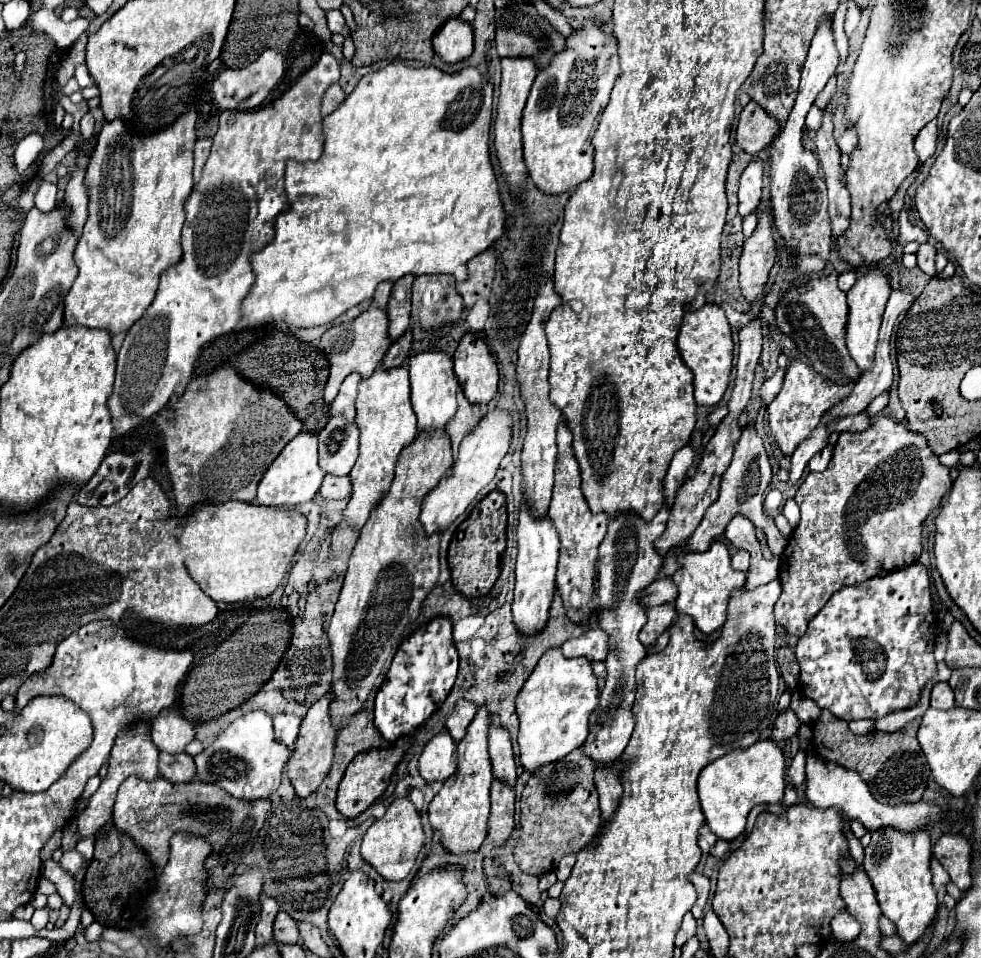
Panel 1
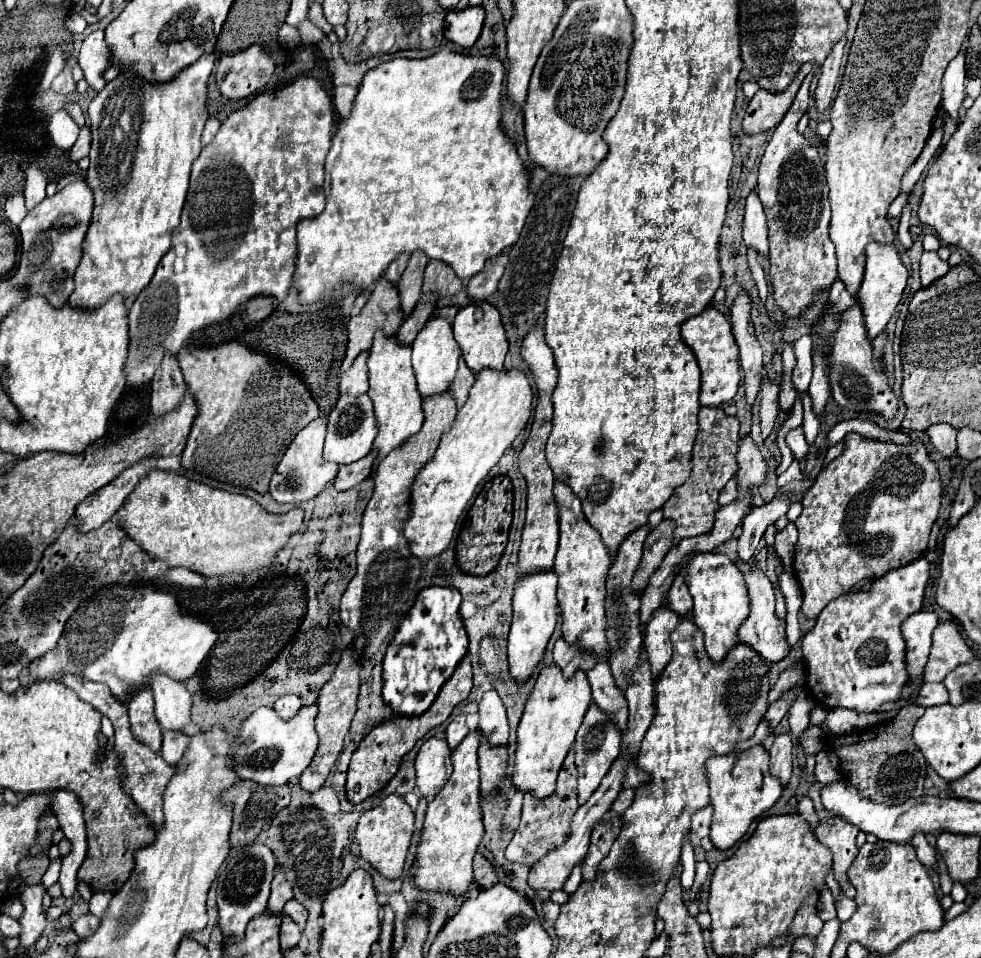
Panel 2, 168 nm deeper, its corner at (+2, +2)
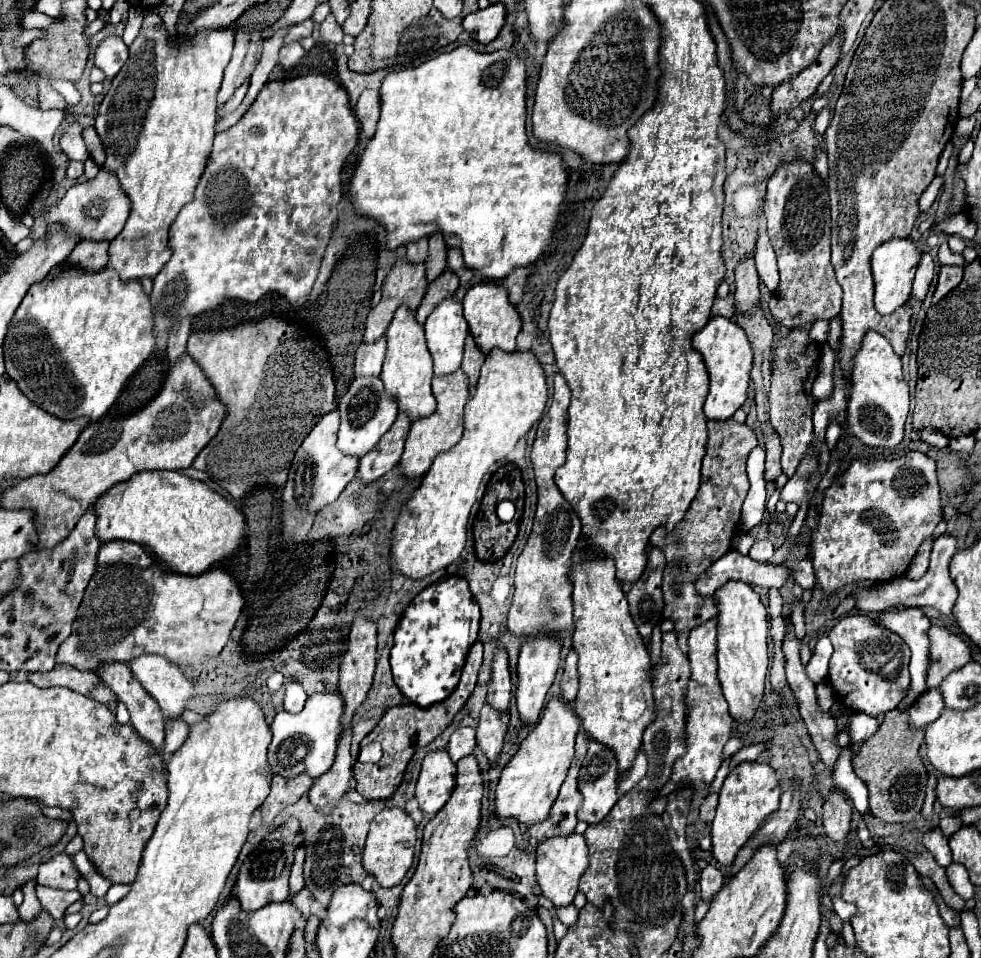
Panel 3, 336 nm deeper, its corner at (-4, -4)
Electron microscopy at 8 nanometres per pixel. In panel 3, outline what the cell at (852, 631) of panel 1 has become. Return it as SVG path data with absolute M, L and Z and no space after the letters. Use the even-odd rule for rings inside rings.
M869 615L843 617L829 633L829 639L835 647L829 661L829 683L837 689L839 699L853 711L863 711L871 717L879 717L903 701L909 677L909 659L911 651L899 635L891 633L885 627L875 625Z

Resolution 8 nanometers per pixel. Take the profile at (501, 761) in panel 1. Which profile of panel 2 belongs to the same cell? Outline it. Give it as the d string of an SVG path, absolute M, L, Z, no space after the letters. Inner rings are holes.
M495 691L483 695L479 703L479 729L493 741L493 745L509 743L509 723L505 715L505 707Z

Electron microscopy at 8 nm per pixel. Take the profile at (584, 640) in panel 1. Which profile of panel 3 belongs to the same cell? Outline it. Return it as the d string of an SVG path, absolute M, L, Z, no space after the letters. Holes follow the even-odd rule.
M571 649L565 661L565 671L561 677L561 695L565 701L575 701L577 695L577 687L579 687L579 677L577 677L577 653Z

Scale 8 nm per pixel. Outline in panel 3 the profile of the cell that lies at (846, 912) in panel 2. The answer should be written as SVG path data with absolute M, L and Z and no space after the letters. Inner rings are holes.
M833 897L833 909L841 917L841 921L849 921L853 917L851 913L855 913L855 905L843 901L841 897Z

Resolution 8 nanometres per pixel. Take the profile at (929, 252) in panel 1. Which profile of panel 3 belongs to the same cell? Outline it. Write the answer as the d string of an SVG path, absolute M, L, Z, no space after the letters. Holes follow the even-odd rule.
M943 265L941 273L939 273L939 283L933 295L933 303L939 303L951 289L955 289L963 279L963 267L951 267L951 265Z

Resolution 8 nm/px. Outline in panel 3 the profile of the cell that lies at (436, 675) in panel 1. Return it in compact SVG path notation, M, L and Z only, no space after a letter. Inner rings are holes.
M447 575L423 589L403 611L391 647L391 669L407 701L429 707L449 697L459 683L467 651L477 639L479 605L459 575Z

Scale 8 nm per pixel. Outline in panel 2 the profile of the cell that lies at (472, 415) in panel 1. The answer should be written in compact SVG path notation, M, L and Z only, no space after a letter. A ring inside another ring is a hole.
M461 359L461 361L459 361L457 377L455 377L455 381L453 381L451 389L449 389L451 395L453 395L453 399L455 399L455 403L457 403L457 409L461 409L461 405L465 405L465 401L467 401L467 397L469 397L469 391L471 391L471 387L473 387L473 383L475 383L475 375L467 369L465 361Z

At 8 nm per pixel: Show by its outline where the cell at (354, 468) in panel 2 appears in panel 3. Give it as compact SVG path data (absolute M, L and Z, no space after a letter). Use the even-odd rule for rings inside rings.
M399 413L391 429L383 435L383 439L379 439L379 443L361 459L357 477L361 477L363 481L375 481L383 477L387 471L391 471L403 455L409 427L411 427L411 419Z

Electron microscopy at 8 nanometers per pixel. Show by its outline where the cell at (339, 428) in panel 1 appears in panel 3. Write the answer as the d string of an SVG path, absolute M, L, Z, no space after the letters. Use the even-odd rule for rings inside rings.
M355 377L347 393L339 399L339 413L341 413L341 429L339 429L339 449L349 455L363 457L369 453L375 443L381 439L385 431L393 425L399 409L395 407L395 399L383 391L381 377Z

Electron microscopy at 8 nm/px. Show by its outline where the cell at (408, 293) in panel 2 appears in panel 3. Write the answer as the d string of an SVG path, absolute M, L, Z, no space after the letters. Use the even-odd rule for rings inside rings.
M443 235L429 237L429 257L425 261L427 281L435 281L447 267L447 251L449 247L443 243Z

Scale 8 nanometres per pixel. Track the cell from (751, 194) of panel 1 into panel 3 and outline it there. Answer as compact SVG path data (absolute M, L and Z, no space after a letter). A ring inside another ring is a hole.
M761 231L759 239L757 239L757 247L755 247L755 263L757 263L757 271L761 281L765 283L765 287L769 291L775 291L779 285L779 273L777 273L777 259L775 259L775 251L767 239L767 233Z

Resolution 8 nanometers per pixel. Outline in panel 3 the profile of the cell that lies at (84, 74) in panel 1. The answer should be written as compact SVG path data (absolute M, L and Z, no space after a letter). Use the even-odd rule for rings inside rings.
M107 37L97 49L95 49L95 65L105 71L107 79L113 79L119 69L127 61L127 45L121 37Z

